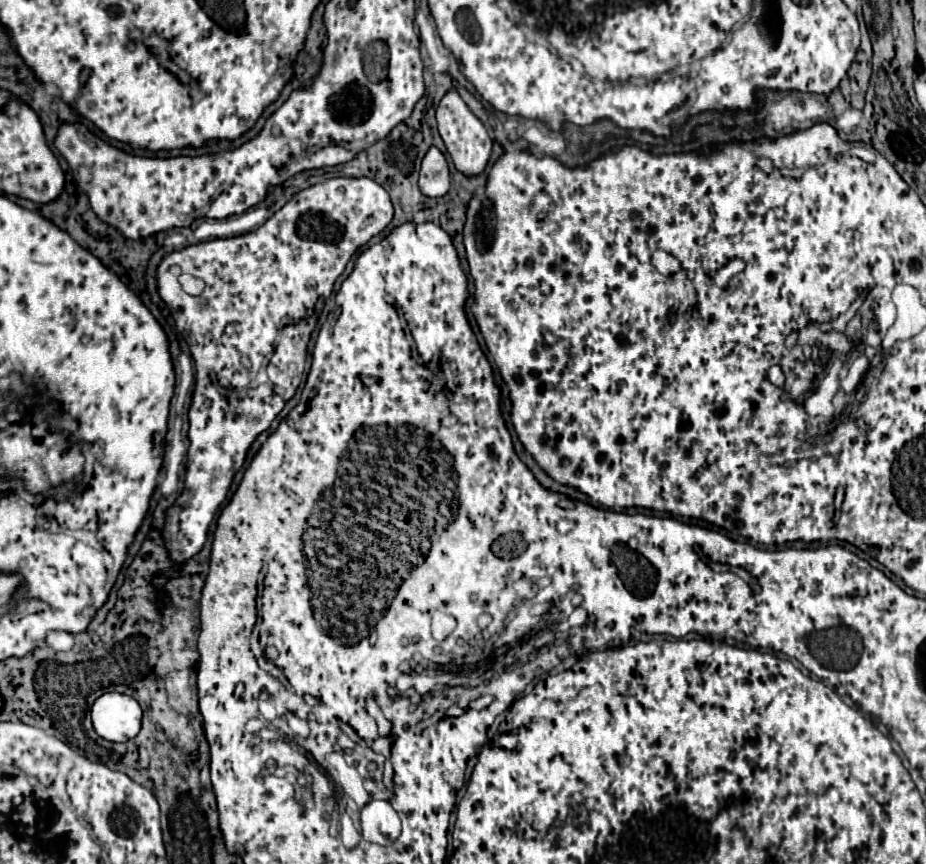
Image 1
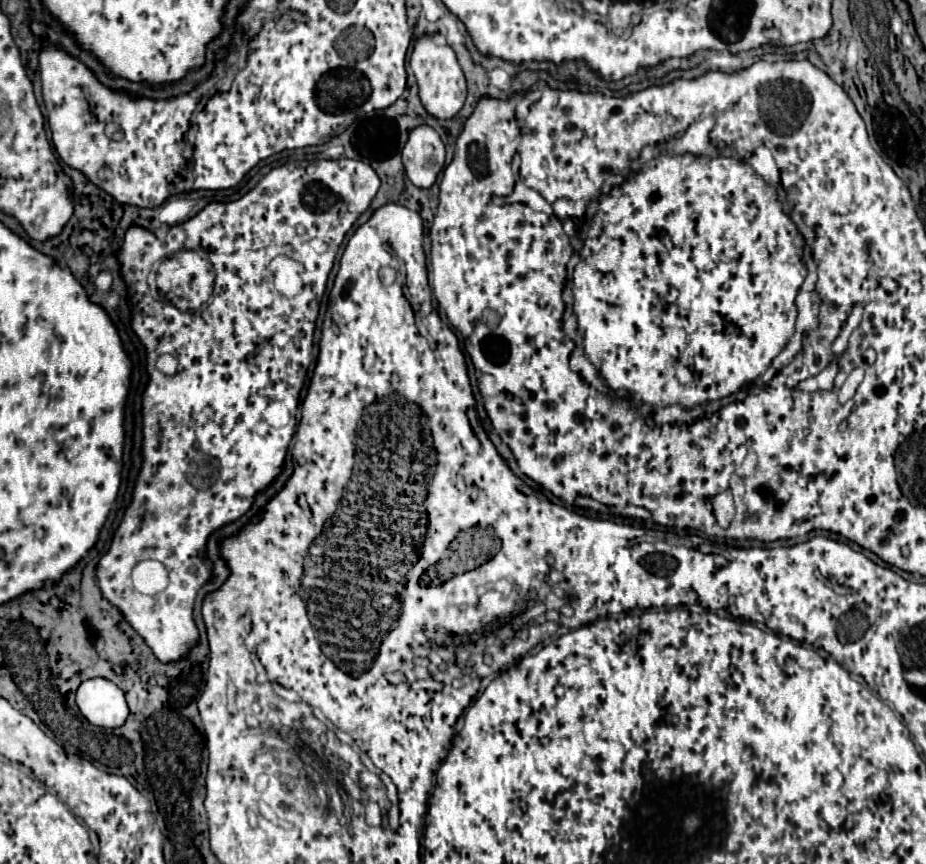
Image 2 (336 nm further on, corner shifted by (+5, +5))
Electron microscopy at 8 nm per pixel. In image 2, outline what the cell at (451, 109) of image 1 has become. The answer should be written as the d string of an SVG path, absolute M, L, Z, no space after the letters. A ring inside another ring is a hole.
M433 36L417 38L415 46L413 46L413 54L411 54L411 68L413 68L413 74L417 78L419 98L425 106L425 110L437 120L455 118L457 112L463 108L465 98L467 98L465 76L457 64L455 52L447 44L443 44L443 46L435 44Z

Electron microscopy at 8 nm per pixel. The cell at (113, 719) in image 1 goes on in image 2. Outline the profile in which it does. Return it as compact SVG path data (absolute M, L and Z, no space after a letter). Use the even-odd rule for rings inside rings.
M89 678L77 688L77 706L95 726L119 728L129 716L123 690L107 678Z

